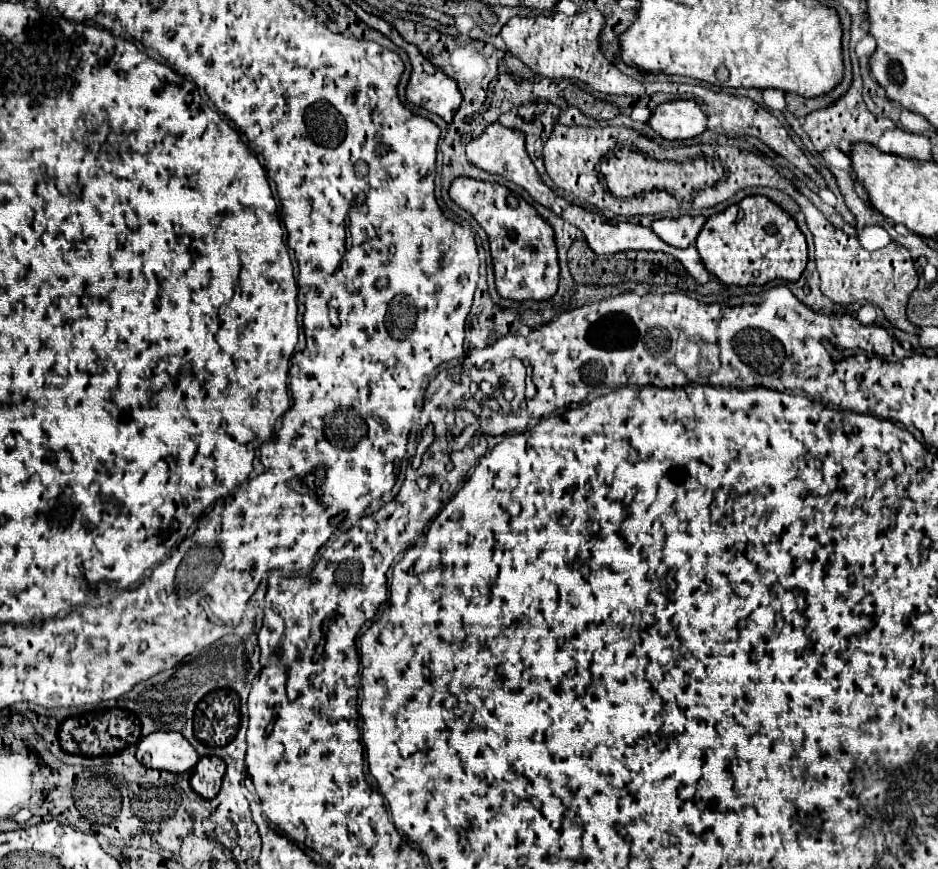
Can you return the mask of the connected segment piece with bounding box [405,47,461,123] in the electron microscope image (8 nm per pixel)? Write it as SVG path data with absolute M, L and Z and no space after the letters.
M415 47L413 49L405 49L411 57L411 77L405 89L407 101L427 109L429 113L439 115L441 119L445 119L447 123L453 119L455 111L459 109L461 103L461 93L457 89L457 83L453 79L449 79L447 75L429 75L423 69L423 63L427 61L421 51Z

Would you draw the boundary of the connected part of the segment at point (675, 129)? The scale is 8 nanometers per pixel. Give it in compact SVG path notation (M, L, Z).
M675 99L661 103L649 117L647 125L663 139L691 139L707 127L707 115L693 99Z

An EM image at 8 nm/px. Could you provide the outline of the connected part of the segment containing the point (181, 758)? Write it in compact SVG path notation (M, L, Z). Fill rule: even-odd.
M155 731L137 743L137 759L149 769L163 769L171 773L191 771L199 755L181 733Z

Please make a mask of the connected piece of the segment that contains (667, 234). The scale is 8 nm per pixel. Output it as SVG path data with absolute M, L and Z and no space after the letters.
M679 217L679 219L659 219L653 221L651 229L669 245L685 249L695 243L705 217Z

